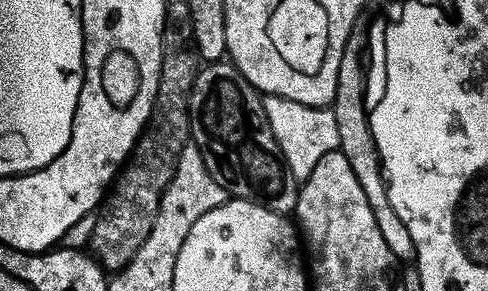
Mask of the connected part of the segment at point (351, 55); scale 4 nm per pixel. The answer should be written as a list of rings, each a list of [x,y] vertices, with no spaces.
[[[362,30],[351,32],[345,42],[345,54],[341,54],[341,70],[337,70],[337,90],[333,111],[337,118],[338,151],[343,152],[345,158],[349,158],[349,166],[353,166],[353,174],[357,174],[357,182],[361,182],[361,190],[365,190],[365,198],[369,198],[373,218],[377,218],[377,230],[381,230],[381,235],[385,237],[389,250],[393,250],[396,261],[414,261],[413,238],[409,238],[409,230],[405,230],[405,222],[401,222],[397,210],[389,206],[387,181],[383,178],[383,165],[371,133],[369,100],[367,104],[367,36]]]

